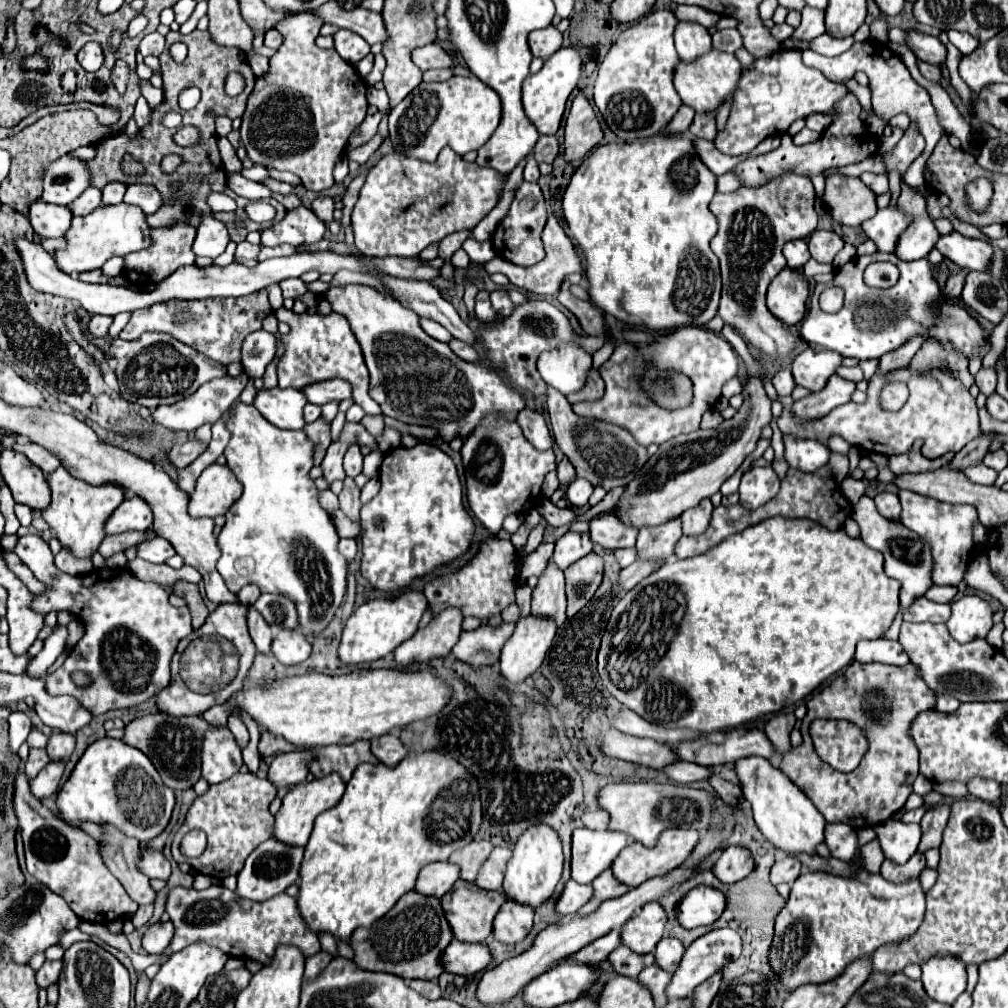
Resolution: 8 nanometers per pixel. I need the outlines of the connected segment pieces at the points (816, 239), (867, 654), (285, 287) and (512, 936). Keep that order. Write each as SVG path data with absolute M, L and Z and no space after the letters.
M814 231L808 241L812 257L820 263L832 263L836 253L844 247L844 241L834 231Z
M876 639L876 641L860 641L856 645L858 663L888 663L888 665L906 665L908 655L900 647L898 641Z
M284 279L280 283L280 289L282 289L284 297L292 297L292 299L300 297L302 293L306 293L306 285L304 285L302 279Z
M510 895L502 903L496 919L494 919L494 939L514 945L520 943L532 929L534 909L524 903L516 903Z

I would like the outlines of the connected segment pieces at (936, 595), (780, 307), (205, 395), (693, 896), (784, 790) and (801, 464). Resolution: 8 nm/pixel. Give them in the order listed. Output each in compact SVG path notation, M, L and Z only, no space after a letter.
M934 585L934 587L928 591L926 599L934 599L936 603L952 603L956 595L958 595L958 587L950 587L950 585L938 587L938 585Z
M782 269L770 283L766 293L766 307L784 325L796 325L806 313L808 283L796 269Z
M240 373L238 377L230 377L230 375L224 375L224 377L218 377L218 379L212 379L208 383L204 383L196 393L192 393L190 397L174 403L174 405L162 405L158 407L156 413L152 413L152 421L172 429L172 431L196 431L198 427L210 423L214 425L224 411L228 411L234 401L238 401L242 389L246 387L246 381L248 381L248 375L246 373Z
M694 887L678 903L676 917L684 929L696 929L712 925L724 911L724 895L712 887Z
M764 757L738 759L734 763L734 769L742 785L742 795L750 801L754 821L762 835L784 855L796 855L802 851L814 853L814 847L824 841L826 821L822 819L814 803L808 801L806 795L790 781L790 777L772 767Z
M784 435L784 459L790 467L802 471L816 471L830 459L828 445L812 439L796 439L794 435Z

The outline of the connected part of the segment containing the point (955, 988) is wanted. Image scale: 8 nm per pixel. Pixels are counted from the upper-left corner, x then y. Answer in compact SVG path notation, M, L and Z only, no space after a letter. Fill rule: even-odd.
M956 955L930 957L922 967L922 983L932 999L952 1005L966 989L966 965Z

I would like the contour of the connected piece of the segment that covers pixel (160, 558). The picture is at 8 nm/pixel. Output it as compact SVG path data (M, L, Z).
M156 537L138 545L138 557L150 563L166 563L172 555L176 555L176 551L164 537Z

